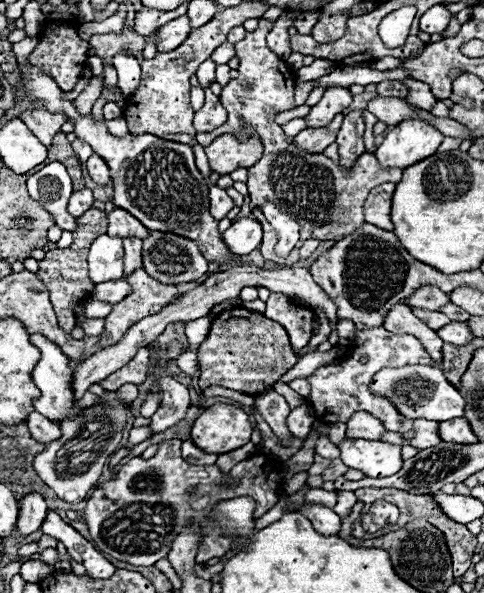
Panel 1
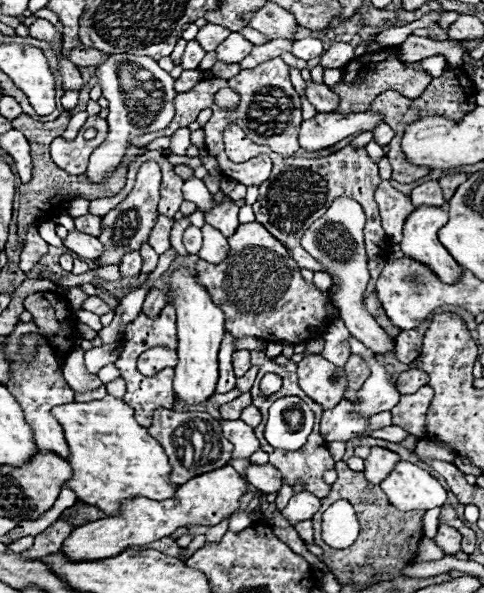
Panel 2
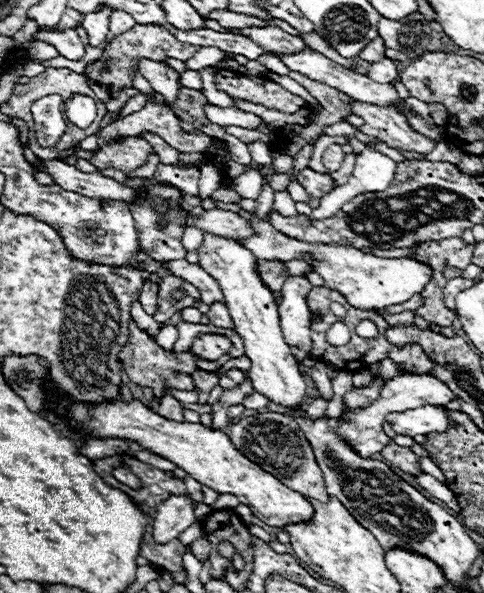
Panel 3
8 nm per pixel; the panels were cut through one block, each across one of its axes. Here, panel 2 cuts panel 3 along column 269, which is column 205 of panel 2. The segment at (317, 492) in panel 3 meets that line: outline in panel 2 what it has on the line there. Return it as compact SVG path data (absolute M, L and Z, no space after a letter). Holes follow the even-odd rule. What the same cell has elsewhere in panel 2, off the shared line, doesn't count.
M158 408L152 414L148 432L166 450L172 466L168 478L174 480L174 484L184 484L192 476L222 468L232 460L232 444L222 436L220 422L208 412L174 412L170 408Z

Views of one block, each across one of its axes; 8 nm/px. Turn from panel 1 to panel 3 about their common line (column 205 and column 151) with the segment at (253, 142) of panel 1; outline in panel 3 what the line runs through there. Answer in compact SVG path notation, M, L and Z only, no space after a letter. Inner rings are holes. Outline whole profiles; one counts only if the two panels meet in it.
M128 136L122 140L110 140L108 144L100 146L94 156L88 160L98 170L102 168L116 168L122 172L130 172L142 166L148 160L152 146L140 136Z

